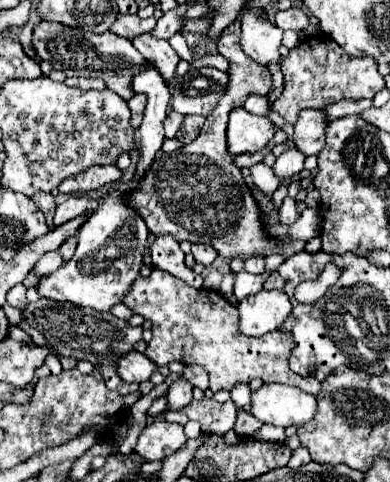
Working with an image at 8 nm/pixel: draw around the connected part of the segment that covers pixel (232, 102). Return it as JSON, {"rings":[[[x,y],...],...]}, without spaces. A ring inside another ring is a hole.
{"rings":[[[233,21],[219,37],[217,49],[229,59],[229,87],[219,99],[213,113],[207,117],[197,139],[183,145],[179,151],[163,153],[159,151],[149,171],[139,181],[139,189],[127,193],[127,205],[143,217],[153,235],[173,235],[175,241],[207,243],[225,257],[255,257],[265,255],[265,251],[279,247],[281,241],[267,233],[265,215],[251,195],[241,169],[235,165],[233,155],[227,153],[227,117],[231,109],[241,107],[249,93],[267,95],[271,91],[271,75],[267,67],[257,65],[247,57],[239,45],[239,21]]]}

